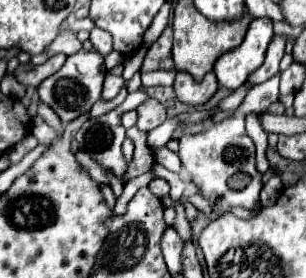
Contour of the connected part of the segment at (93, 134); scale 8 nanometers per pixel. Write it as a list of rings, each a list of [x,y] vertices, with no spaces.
[[[130,91],[124,103],[100,117],[88,119],[76,133],[80,151],[88,153],[104,169],[112,169],[120,179],[126,171],[126,163],[120,151],[120,145],[124,141],[124,137],[120,137],[120,113],[136,109],[144,99],[144,91]]]

